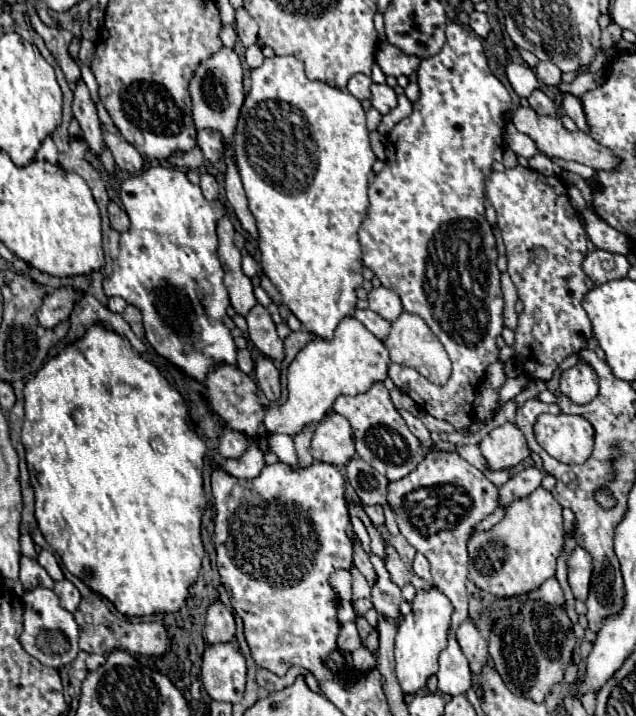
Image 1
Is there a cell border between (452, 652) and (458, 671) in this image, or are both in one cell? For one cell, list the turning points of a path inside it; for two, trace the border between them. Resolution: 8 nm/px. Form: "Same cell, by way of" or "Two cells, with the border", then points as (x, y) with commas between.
Same cell, by way of (458, 662)

